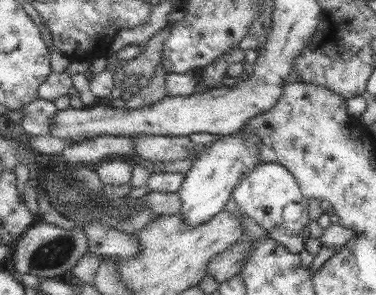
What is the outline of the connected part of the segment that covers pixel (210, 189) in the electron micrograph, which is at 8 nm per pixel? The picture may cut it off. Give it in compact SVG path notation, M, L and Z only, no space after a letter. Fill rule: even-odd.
M239 131L229 135L217 135L217 139L191 160L190 168L184 174L184 180L176 194L181 200L180 214L193 227L210 220L223 210L224 204L234 188L259 164L259 142L254 135L246 131Z

